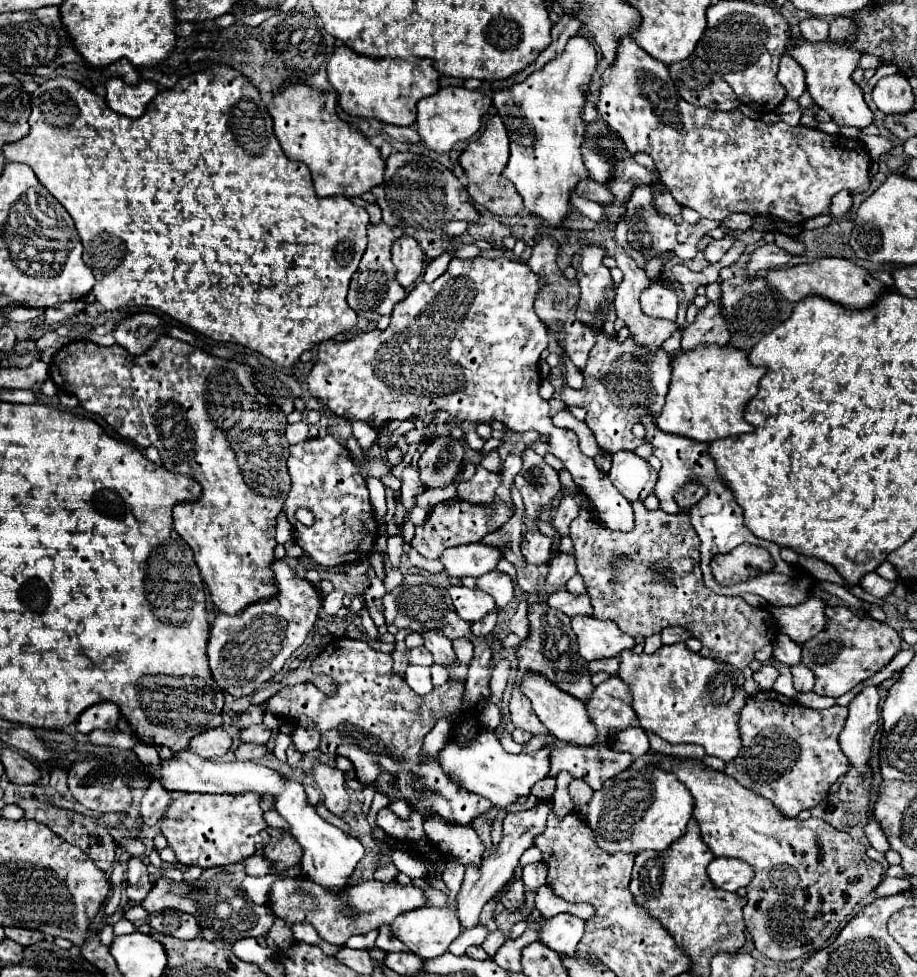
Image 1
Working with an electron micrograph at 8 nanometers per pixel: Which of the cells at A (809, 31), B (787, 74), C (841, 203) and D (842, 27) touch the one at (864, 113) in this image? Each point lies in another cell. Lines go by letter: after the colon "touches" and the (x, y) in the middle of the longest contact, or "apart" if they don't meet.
A: touches (810, 40)
B: touches (799, 66)
C: apart
D: touches (837, 40)

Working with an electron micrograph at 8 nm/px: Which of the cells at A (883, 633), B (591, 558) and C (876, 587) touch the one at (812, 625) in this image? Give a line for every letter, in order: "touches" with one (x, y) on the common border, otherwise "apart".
A: touches (820, 630)
B: touches (774, 619)
C: apart

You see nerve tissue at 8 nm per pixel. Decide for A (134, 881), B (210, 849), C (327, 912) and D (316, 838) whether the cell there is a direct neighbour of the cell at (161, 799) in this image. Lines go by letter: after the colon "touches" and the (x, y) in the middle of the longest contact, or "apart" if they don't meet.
A: apart
B: touches (165, 811)
C: apart
D: touches (161, 783)

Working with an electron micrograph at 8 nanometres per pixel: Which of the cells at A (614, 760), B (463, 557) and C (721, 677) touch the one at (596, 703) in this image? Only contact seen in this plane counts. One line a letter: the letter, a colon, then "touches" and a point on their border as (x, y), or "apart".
A: touches (602, 743)
B: apart
C: touches (630, 695)

